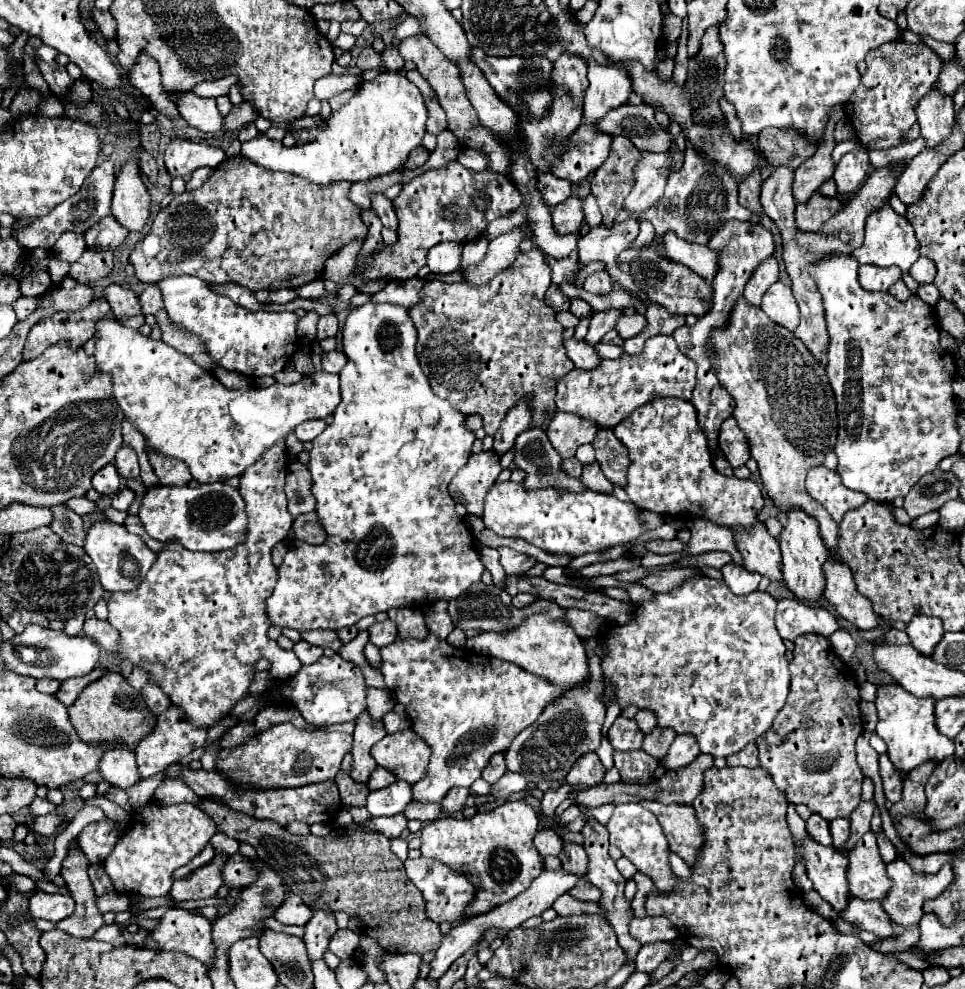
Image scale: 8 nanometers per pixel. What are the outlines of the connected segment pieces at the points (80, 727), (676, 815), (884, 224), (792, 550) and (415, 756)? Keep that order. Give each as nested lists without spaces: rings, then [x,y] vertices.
[[[108,672],[84,688],[78,700],[68,708],[68,716],[82,742],[92,746],[114,742],[132,752],[136,750],[136,742],[146,738],[152,732],[152,726],[156,726],[156,716],[148,710],[148,706],[144,706],[144,702],[140,702],[140,690],[132,688],[118,672]]]
[[[644,800],[640,804],[658,818],[670,842],[670,850],[678,854],[688,866],[694,866],[696,854],[700,852],[700,846],[704,846],[704,830],[700,830],[692,806],[684,804],[664,806],[660,802],[650,802],[650,800]]]
[[[882,206],[880,210],[872,212],[868,216],[868,222],[866,222],[866,238],[864,238],[864,244],[854,250],[852,254],[860,264],[874,264],[874,266],[898,266],[900,270],[908,270],[916,260],[918,260],[918,240],[914,236],[914,230],[910,226],[910,222],[896,214],[890,206]]]
[[[790,510],[784,516],[784,530],[778,538],[780,550],[782,550],[782,574],[788,590],[800,600],[800,602],[816,602],[824,596],[824,570],[822,564],[830,558],[828,548],[824,546],[824,540],[818,534],[816,520],[804,514],[802,510]]]
[[[412,728],[386,734],[380,742],[372,746],[372,756],[378,766],[392,770],[396,778],[406,780],[410,784],[424,778],[428,760],[430,760],[430,746],[416,736]]]

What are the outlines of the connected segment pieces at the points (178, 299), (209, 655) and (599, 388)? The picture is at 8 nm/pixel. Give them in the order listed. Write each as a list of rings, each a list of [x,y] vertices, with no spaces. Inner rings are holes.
[[[184,274],[182,276],[168,276],[168,278],[162,278],[158,282],[158,288],[164,296],[168,316],[178,326],[182,326],[184,330],[190,330],[196,336],[200,336],[202,342],[208,346],[208,350],[210,350],[210,354],[212,354],[212,358],[216,360],[218,366],[222,366],[226,370],[240,372],[246,378],[260,378],[260,376],[266,376],[266,374],[276,374],[288,364],[288,360],[290,360],[290,356],[296,348],[298,316],[294,312],[268,312],[268,310],[250,312],[246,308],[236,306],[230,298],[214,294],[208,288],[208,284],[200,278],[196,278],[196,276],[184,276]]]
[[[280,440],[274,444],[260,462],[250,466],[240,476],[240,494],[246,502],[246,514],[250,520],[244,544],[218,554],[188,552],[178,542],[168,542],[166,550],[158,554],[156,564],[150,568],[146,580],[134,592],[116,592],[108,602],[108,622],[120,632],[120,656],[134,666],[150,674],[150,682],[158,684],[180,706],[194,726],[218,724],[230,708],[248,696],[248,686],[254,676],[254,664],[260,658],[272,662],[270,672],[274,678],[292,678],[302,666],[296,654],[282,650],[274,640],[266,636],[270,620],[266,614],[266,598],[272,594],[278,578],[278,570],[272,564],[272,548],[282,542],[292,528],[292,516],[286,508],[284,476],[288,468],[288,450]]]
[[[652,336],[638,356],[624,354],[618,360],[602,360],[594,370],[574,368],[558,382],[556,406],[562,412],[572,412],[596,420],[602,428],[614,428],[632,410],[650,402],[654,396],[676,396],[690,400],[696,384],[696,364],[680,354],[672,336]]]

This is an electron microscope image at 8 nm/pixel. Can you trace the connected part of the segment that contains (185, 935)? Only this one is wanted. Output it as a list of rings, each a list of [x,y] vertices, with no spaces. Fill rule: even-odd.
[[[172,908],[162,916],[162,922],[152,932],[154,940],[158,942],[160,950],[178,950],[186,952],[188,956],[204,962],[206,966],[214,960],[214,946],[212,946],[212,922],[196,912],[188,912],[182,908]]]

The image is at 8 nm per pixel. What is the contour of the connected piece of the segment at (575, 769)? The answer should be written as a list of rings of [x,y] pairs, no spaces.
[[[594,752],[584,754],[584,758],[580,758],[576,766],[572,766],[572,770],[566,774],[566,782],[570,786],[574,784],[596,786],[602,782],[602,778],[604,778],[604,766],[600,764],[600,758]]]

